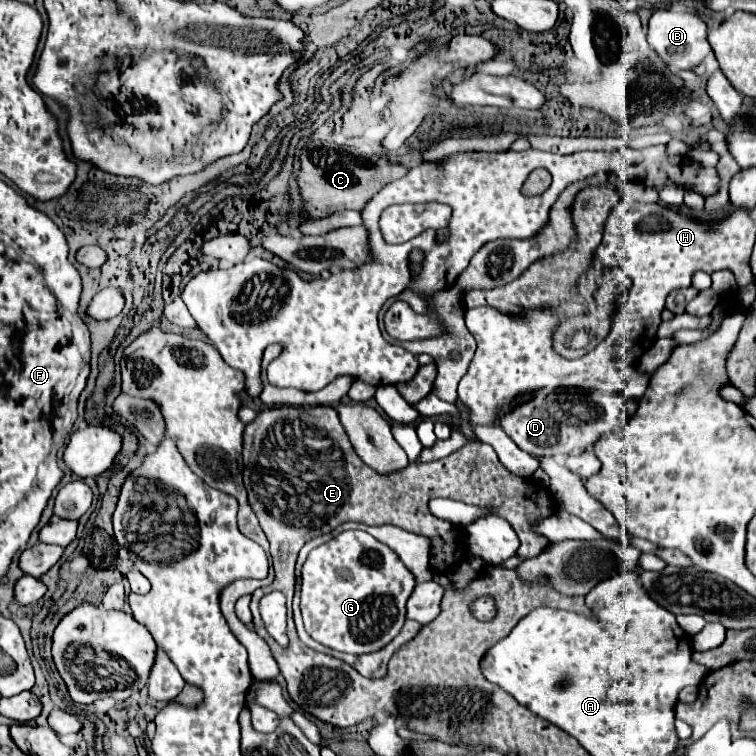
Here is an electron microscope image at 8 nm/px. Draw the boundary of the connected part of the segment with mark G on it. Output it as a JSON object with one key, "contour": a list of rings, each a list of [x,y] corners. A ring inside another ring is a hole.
{"contour":[[[343,531],[315,547],[303,565],[301,613],[307,633],[343,653],[371,653],[389,645],[407,619],[405,603],[415,587],[413,573],[385,543],[365,531]]]}

